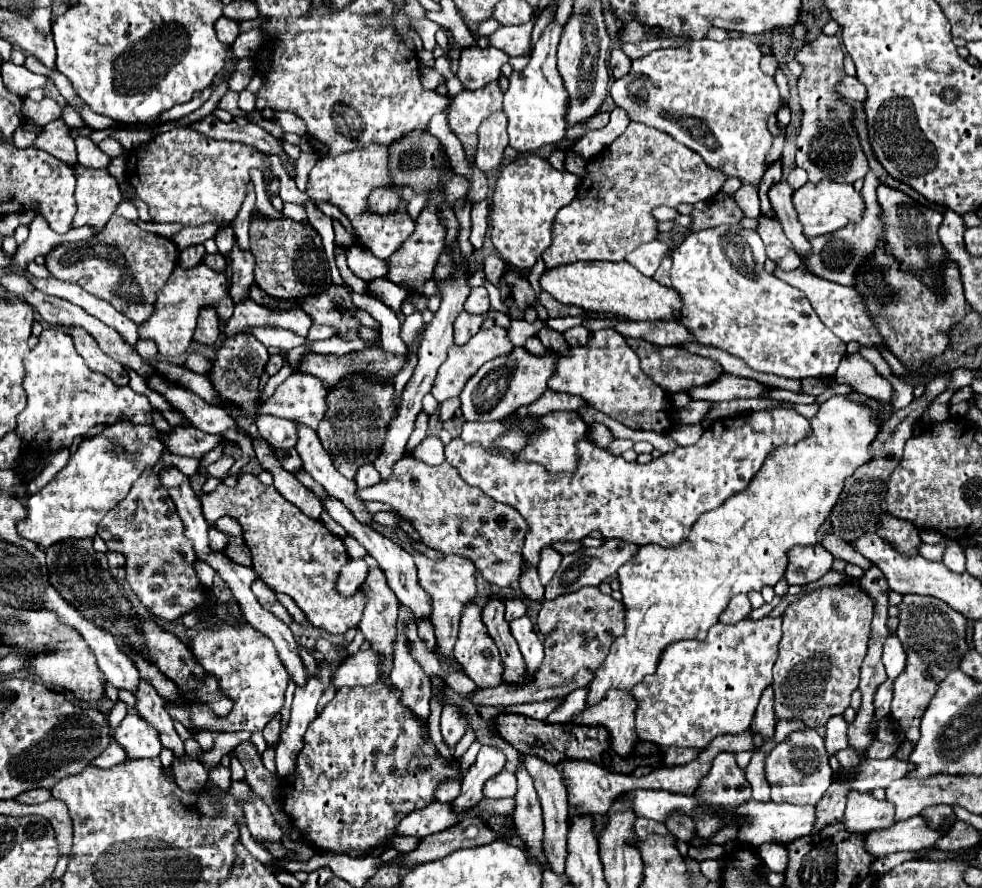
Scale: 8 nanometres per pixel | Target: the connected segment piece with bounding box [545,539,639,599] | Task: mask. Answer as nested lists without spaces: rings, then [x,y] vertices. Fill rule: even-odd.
[[[603,539],[601,547],[583,547],[581,551],[575,551],[571,555],[563,555],[561,567],[553,575],[551,583],[545,587],[545,599],[555,599],[559,595],[577,591],[581,587],[597,587],[599,583],[615,575],[617,569],[625,565],[637,551],[639,551],[637,543],[625,543],[623,539]]]

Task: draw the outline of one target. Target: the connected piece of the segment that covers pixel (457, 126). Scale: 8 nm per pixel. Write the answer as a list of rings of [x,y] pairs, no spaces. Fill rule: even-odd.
[[[493,81],[477,91],[461,91],[449,105],[449,129],[463,143],[469,161],[475,161],[477,155],[477,129],[481,121],[501,111],[501,95],[503,91],[499,89],[499,83]]]

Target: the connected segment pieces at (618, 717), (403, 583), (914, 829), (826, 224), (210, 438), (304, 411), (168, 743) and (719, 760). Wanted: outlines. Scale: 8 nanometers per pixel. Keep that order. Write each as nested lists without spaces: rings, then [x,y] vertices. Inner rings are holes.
[[[607,691],[605,697],[601,699],[601,703],[587,707],[581,715],[573,717],[575,723],[583,723],[583,725],[603,725],[609,729],[611,733],[611,745],[619,755],[629,755],[633,751],[633,745],[637,743],[637,735],[635,735],[635,699],[631,693],[625,691]]]
[[[323,495],[323,497],[319,497],[319,501],[321,501],[321,505],[323,505],[323,511],[329,513],[351,537],[355,537],[355,539],[367,549],[367,553],[379,563],[379,567],[383,569],[383,573],[385,573],[385,577],[387,577],[387,583],[389,583],[389,587],[393,589],[393,593],[397,595],[397,599],[399,599],[403,605],[407,605],[407,607],[415,613],[417,619],[429,617],[429,615],[431,615],[429,595],[425,595],[425,591],[421,589],[421,585],[419,585],[419,581],[417,581],[417,569],[415,569],[415,563],[413,563],[413,555],[407,553],[405,549],[401,549],[401,547],[399,547],[397,543],[393,543],[391,539],[387,539],[387,537],[383,537],[381,533],[377,533],[375,529],[371,529],[369,525],[357,521],[357,519],[349,513],[349,509],[347,509],[339,499],[333,499],[331,495]]]
[[[917,815],[905,821],[897,821],[889,829],[867,833],[865,843],[867,843],[867,851],[875,857],[883,857],[895,851],[919,851],[935,845],[941,837],[945,837],[951,831],[951,827],[953,821],[945,823],[941,831],[933,831],[933,827],[929,827],[925,819]]]
[[[821,179],[819,183],[805,183],[793,193],[793,205],[807,237],[827,235],[839,231],[841,227],[847,227],[849,223],[857,223],[865,211],[865,201],[851,183],[837,183],[829,179]]]
[[[173,427],[173,433],[169,437],[163,437],[163,443],[167,451],[171,451],[173,455],[195,457],[195,459],[201,459],[203,455],[207,455],[219,445],[223,445],[223,451],[231,447],[239,447],[239,443],[229,441],[223,435],[209,435],[199,431],[197,427],[187,427],[187,429]]]
[[[293,373],[259,407],[259,413],[291,419],[297,423],[305,423],[311,429],[317,429],[327,409],[325,395],[327,387],[317,377]]]
[[[141,679],[137,685],[137,691],[135,691],[135,699],[137,699],[135,709],[141,713],[143,719],[147,719],[159,731],[159,739],[161,739],[163,747],[171,749],[175,755],[185,755],[183,741],[179,739],[179,735],[173,727],[173,719],[169,717],[169,713],[165,709],[165,699],[159,697],[155,687]]]
[[[719,753],[713,761],[709,775],[701,781],[693,795],[697,795],[701,803],[707,801],[713,805],[721,805],[725,807],[725,811],[741,807],[741,803],[751,797],[751,785],[745,779],[745,771],[737,765],[735,753]]]

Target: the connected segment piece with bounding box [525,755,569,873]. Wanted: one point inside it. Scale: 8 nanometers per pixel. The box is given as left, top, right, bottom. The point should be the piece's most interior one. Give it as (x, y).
(552, 793)

